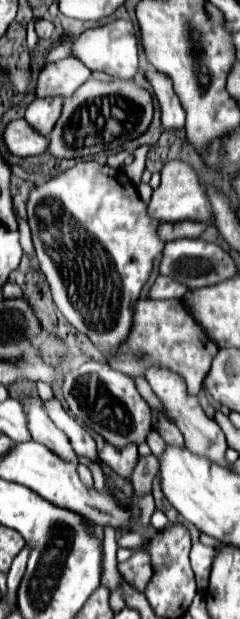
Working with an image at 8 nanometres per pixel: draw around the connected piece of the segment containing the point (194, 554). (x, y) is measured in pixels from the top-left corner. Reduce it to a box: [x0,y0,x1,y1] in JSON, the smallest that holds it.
[191,542,215,588]

